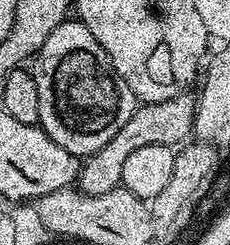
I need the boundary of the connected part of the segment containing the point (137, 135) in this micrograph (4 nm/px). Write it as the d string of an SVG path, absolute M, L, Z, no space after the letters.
M185 91L173 99L165 99L165 103L140 104L133 111L133 115L129 115L129 123L125 123L125 127L121 127L121 131L117 131L117 135L113 135L113 139L105 143L105 147L101 147L82 162L78 188L89 195L103 195L105 191L113 191L120 188L125 171L125 159L129 159L129 155L137 151L137 147L175 147L186 142L192 136L195 127L195 103L196 98Z

